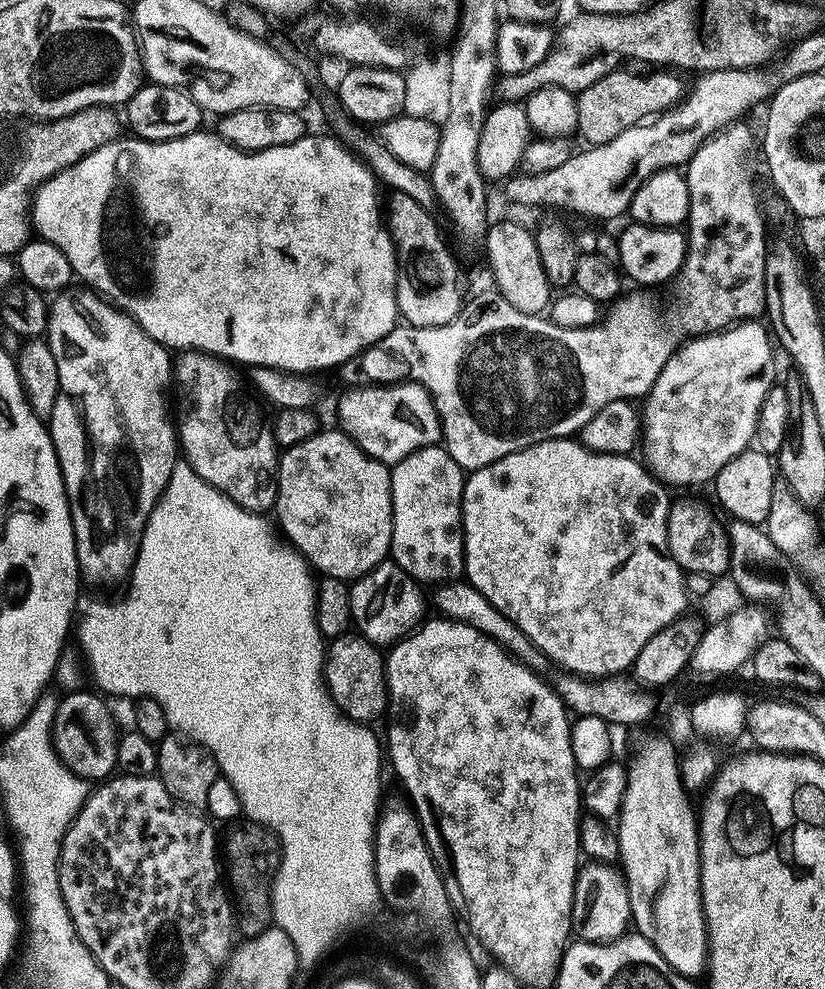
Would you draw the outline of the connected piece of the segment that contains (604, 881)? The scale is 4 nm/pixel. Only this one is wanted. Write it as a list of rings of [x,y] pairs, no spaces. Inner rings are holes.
[[[588,862],[579,869],[576,889],[572,895],[572,923],[581,941],[589,944],[608,944],[619,940],[632,924],[628,882],[619,867],[608,862]]]

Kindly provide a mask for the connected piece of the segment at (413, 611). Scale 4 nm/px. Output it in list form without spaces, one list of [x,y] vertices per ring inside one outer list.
[[[386,558],[371,572],[353,581],[349,587],[351,614],[357,631],[375,646],[384,648],[403,639],[423,619],[424,602],[421,588],[408,573],[401,570],[395,561]]]

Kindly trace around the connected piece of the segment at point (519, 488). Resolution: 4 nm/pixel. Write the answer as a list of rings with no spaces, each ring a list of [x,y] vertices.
[[[576,438],[539,440],[528,448],[506,454],[481,468],[471,469],[464,482],[462,527],[464,530],[464,570],[467,583],[473,584],[518,630],[530,638],[534,646],[549,661],[561,664],[565,673],[579,678],[616,678],[627,673],[638,658],[642,646],[659,631],[675,623],[687,613],[690,593],[686,573],[668,550],[669,489],[643,463],[631,455],[615,456],[606,452],[592,452]]]

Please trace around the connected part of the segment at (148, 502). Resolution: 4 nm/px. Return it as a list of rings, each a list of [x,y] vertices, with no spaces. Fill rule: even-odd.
[[[83,290],[84,292],[72,292],[57,295],[51,301],[48,309],[48,330],[46,343],[58,366],[58,386],[60,393],[53,408],[50,419],[50,437],[56,448],[56,457],[60,463],[60,473],[64,479],[64,489],[68,495],[70,506],[70,518],[74,526],[74,538],[76,539],[76,557],[80,563],[80,571],[85,577],[93,576],[96,580],[116,580],[119,576],[124,577],[129,573],[133,561],[136,560],[136,552],[140,548],[140,536],[148,521],[148,516],[154,510],[154,506],[160,500],[160,495],[170,482],[170,474],[178,463],[178,432],[174,427],[174,420],[168,417],[168,396],[164,391],[174,380],[174,360],[169,349],[159,344],[138,322],[126,312],[113,306],[109,301],[101,298],[95,291]]]

